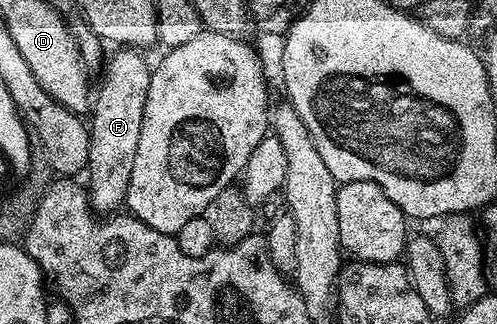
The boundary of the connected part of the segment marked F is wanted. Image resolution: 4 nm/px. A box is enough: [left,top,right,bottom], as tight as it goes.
[85,47,152,215]

